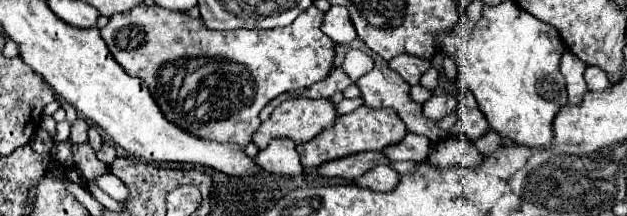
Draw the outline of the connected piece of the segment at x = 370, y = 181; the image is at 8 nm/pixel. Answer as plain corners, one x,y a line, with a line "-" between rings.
377,165
373,169
369,169
367,173
363,173
361,177
357,177
353,183
359,187
369,187
369,189
377,189
377,191
387,191
393,189
397,185
397,171
393,171
387,165

